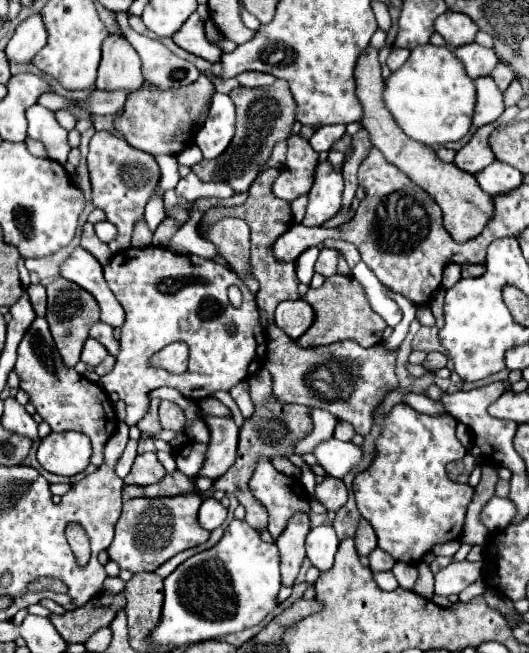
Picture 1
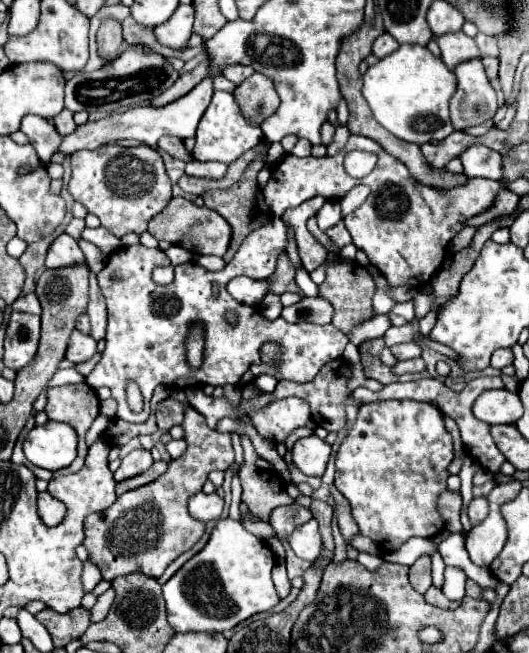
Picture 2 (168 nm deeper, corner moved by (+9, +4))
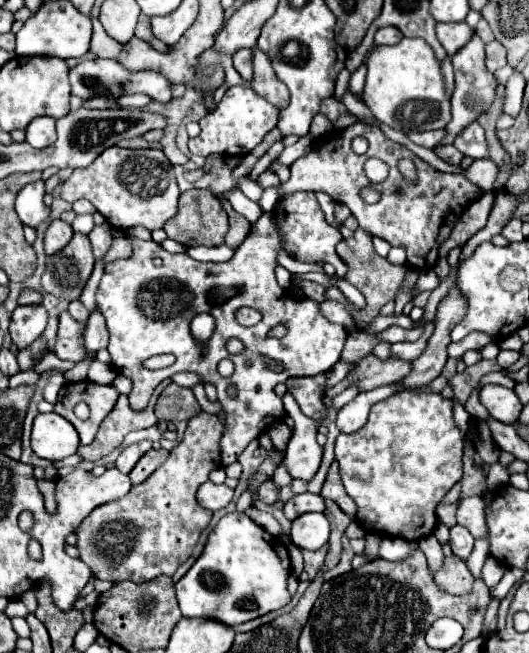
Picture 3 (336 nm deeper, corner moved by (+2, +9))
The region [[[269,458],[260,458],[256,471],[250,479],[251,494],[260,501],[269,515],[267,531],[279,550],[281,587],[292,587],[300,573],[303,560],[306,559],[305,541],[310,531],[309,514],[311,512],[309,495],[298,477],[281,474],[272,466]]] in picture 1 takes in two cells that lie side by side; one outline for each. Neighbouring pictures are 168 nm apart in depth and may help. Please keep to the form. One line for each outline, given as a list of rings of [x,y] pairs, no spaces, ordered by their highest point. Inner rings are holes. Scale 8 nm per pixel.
[[[260,458],[257,463],[256,471],[250,479],[249,487],[251,494],[260,501],[265,507],[269,515],[267,524],[267,531],[270,532],[272,538],[276,540],[280,534],[286,530],[286,525],[294,515],[299,513],[310,514],[310,500],[309,495],[306,494],[304,486],[298,477],[289,477],[281,474],[272,466],[269,458]]]
[[[309,514],[294,515],[286,525],[286,530],[276,539],[279,550],[281,587],[292,587],[306,559],[305,541],[310,531]]]

